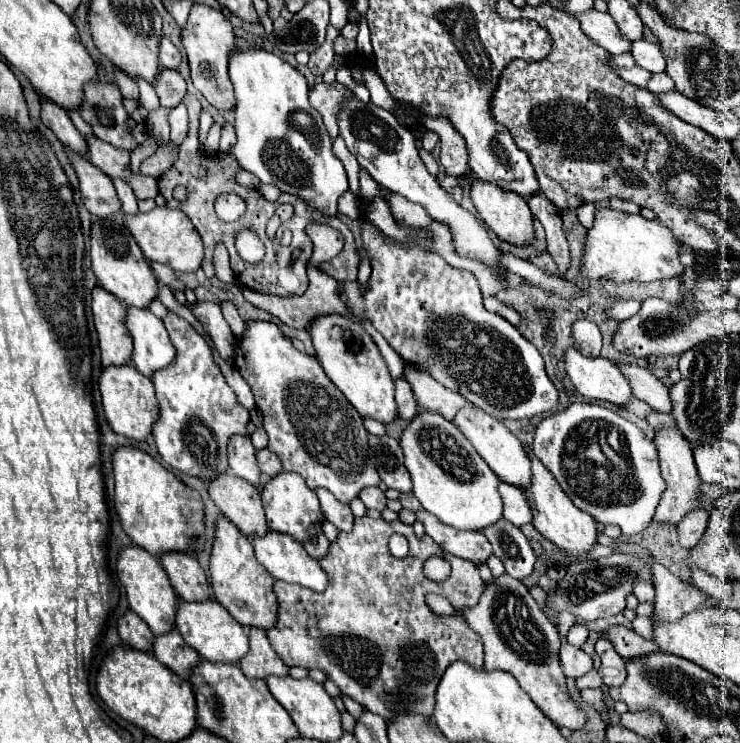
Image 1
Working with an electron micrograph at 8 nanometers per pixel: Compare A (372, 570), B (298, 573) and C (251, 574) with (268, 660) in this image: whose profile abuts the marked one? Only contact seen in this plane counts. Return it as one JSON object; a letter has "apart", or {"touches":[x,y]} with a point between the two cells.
{"A":{"touches":[274,650]},"B":"apart","C":{"touches":[258,627]}}

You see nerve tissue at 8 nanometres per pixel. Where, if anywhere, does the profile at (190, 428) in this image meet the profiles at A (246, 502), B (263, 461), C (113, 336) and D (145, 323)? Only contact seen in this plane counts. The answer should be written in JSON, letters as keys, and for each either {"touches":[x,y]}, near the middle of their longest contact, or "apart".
{"A":{"touches":[218,476]},"B":"apart","C":"apart","D":{"touches":[170,343]}}

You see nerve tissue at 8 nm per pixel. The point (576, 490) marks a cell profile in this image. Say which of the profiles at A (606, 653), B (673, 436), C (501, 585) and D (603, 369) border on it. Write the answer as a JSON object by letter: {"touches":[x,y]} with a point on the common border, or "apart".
{"A":"apart","B":{"touches":[661,476]},"C":"apart","D":{"touches":[594,401]}}

